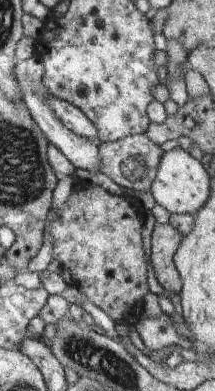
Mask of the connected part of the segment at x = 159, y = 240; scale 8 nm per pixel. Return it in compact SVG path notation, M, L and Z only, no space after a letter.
M172 225L154 227L151 238L151 263L155 277L165 293L177 292L182 288L180 273L175 267L173 256L182 242L183 235Z

